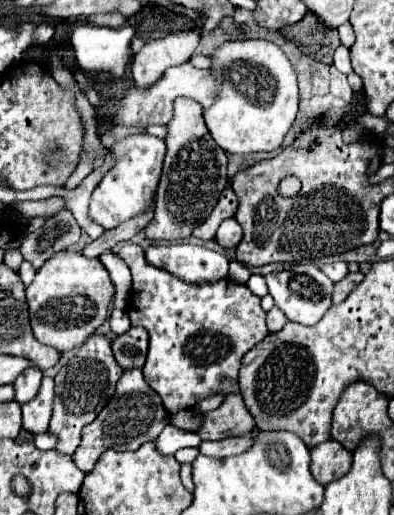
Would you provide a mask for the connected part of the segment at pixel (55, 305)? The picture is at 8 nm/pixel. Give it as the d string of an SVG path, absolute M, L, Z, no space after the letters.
M59 252L37 270L25 294L33 336L41 344L49 344L59 352L69 352L81 346L105 322L113 298L113 282L97 258L89 260L79 252Z

